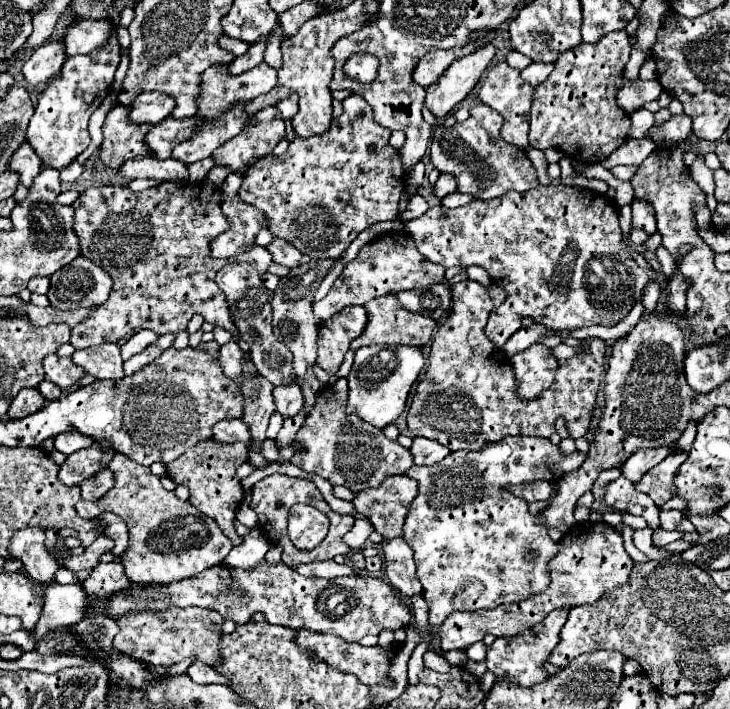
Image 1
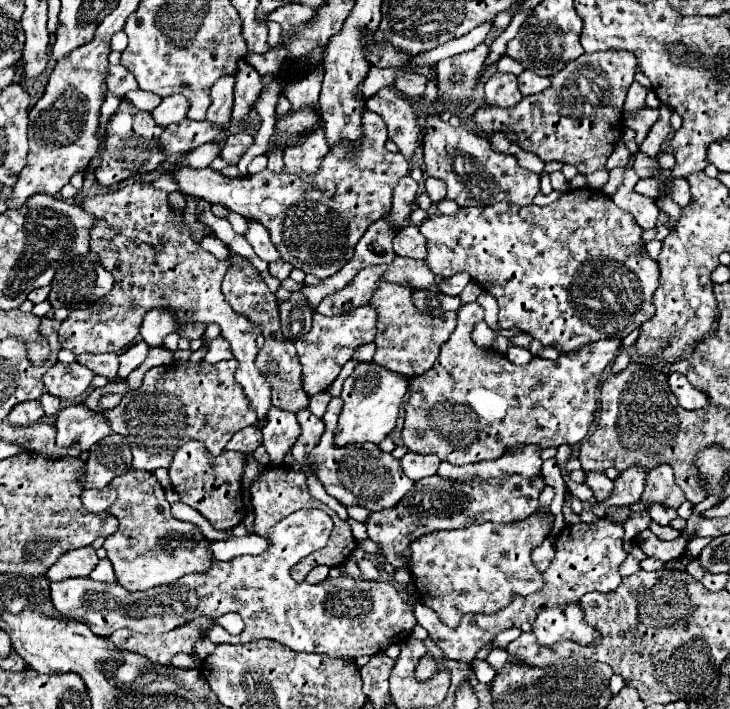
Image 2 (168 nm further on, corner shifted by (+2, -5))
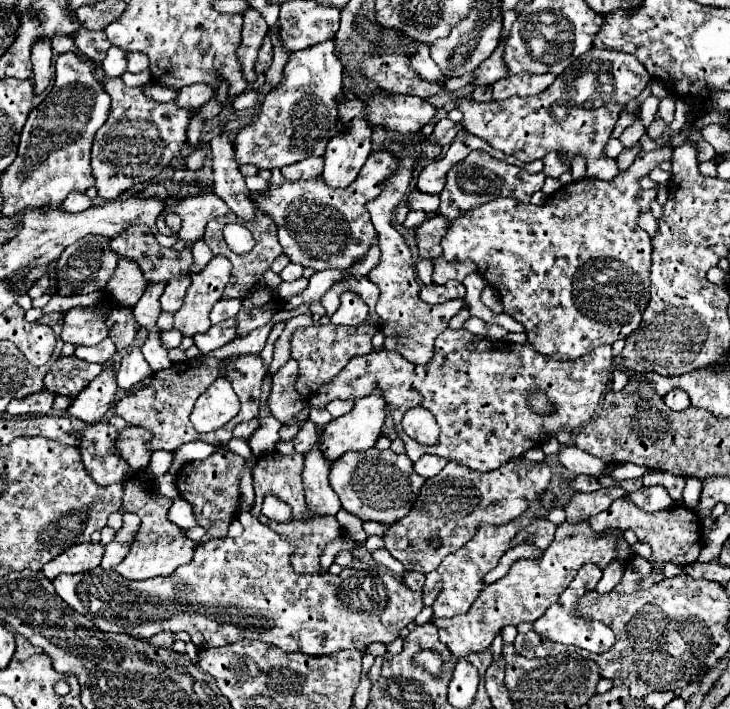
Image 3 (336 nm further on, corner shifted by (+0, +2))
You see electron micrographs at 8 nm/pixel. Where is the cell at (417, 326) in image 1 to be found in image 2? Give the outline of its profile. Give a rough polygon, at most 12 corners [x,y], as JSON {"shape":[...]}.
{"shape":[[382,283],[374,361],[416,377],[434,365],[456,313],[416,311],[408,285]]}

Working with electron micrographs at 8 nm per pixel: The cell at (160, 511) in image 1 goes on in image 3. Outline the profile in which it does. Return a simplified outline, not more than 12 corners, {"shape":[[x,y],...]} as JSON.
{"shape":[[124,482],[124,508],[142,518],[128,556],[128,580],[170,576],[196,542],[168,520],[172,500]]}

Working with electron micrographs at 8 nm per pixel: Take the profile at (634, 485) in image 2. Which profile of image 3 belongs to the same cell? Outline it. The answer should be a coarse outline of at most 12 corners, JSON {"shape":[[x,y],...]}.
{"shape":[[622,488],[572,494],[564,504],[568,524],[610,508]]}

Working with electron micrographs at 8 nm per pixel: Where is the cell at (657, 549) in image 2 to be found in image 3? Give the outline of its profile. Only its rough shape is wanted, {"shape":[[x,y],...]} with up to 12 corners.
{"shape":[[616,500],[590,518],[594,532],[632,528],[650,544],[650,588],[662,566],[686,566],[698,558],[700,518],[692,508],[644,512]]}

